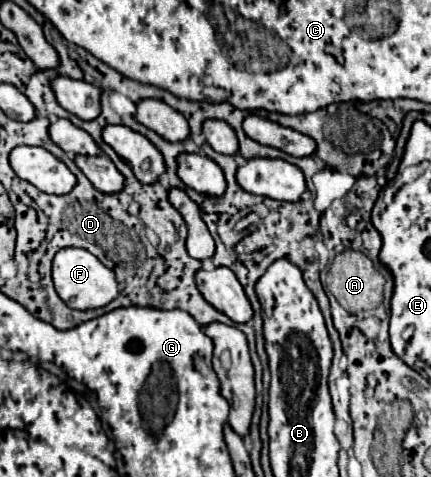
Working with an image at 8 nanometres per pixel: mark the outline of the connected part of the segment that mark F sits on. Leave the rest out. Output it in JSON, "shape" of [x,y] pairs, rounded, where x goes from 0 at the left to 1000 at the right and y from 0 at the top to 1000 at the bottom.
{"shape":[[[151,520],[128,532],[123,591],[142,629],[174,650],[234,646],[276,621],[276,591],[267,587],[267,574],[248,558],[239,558],[216,532],[188,520]]]}

